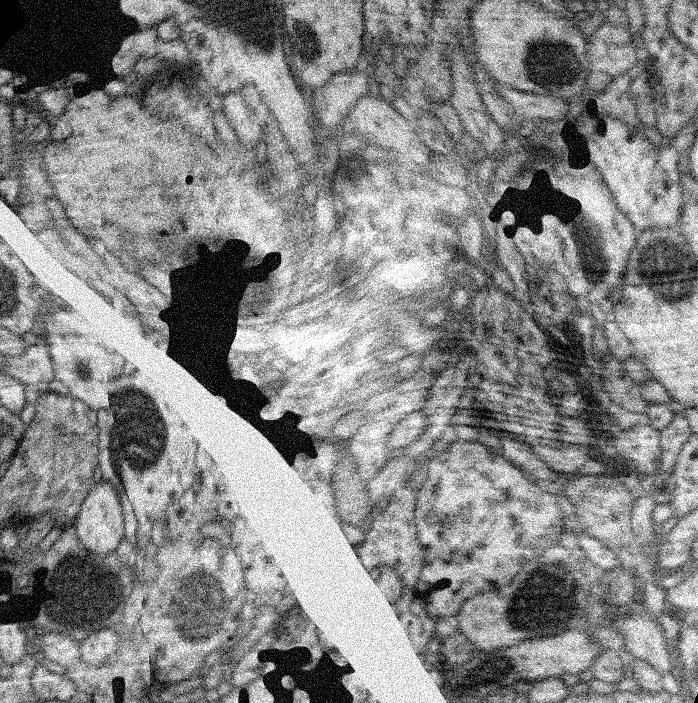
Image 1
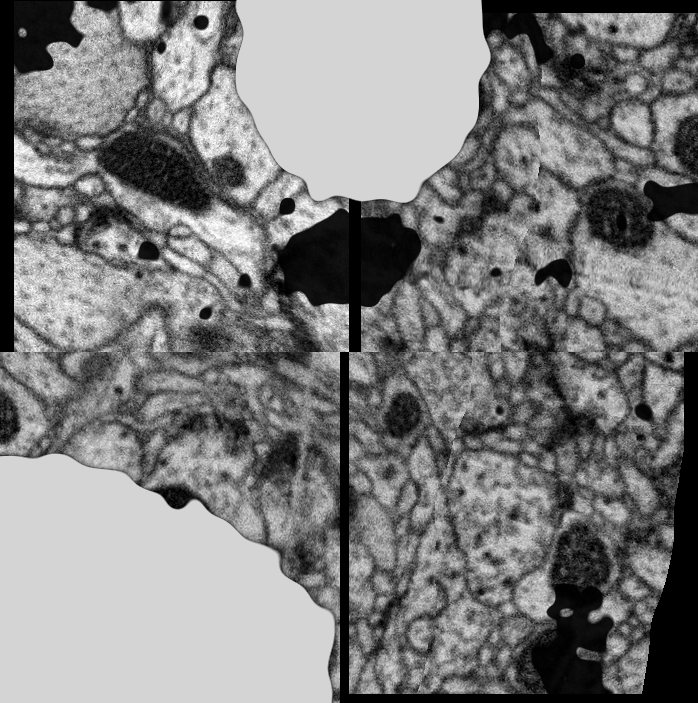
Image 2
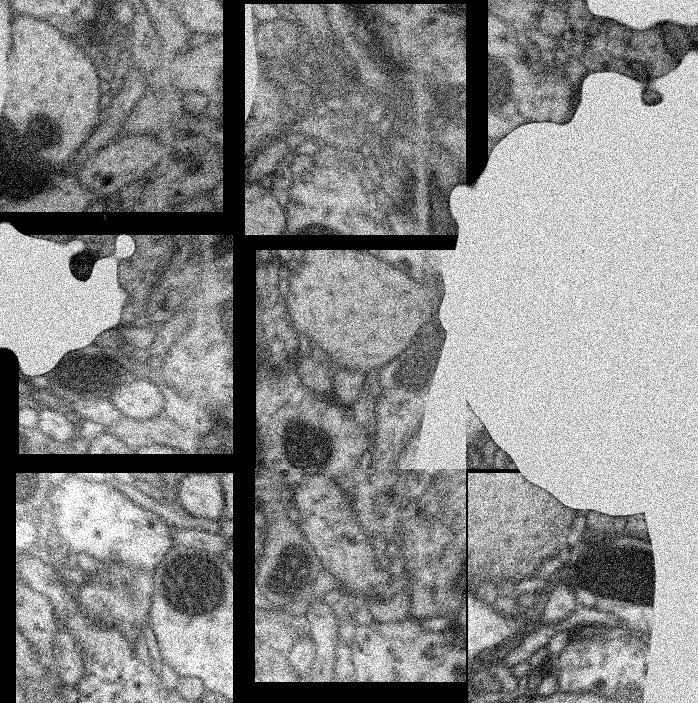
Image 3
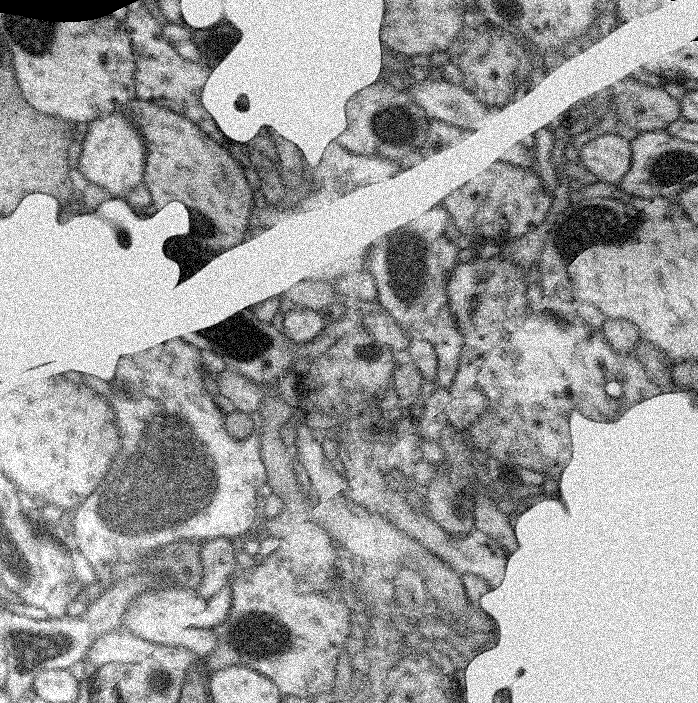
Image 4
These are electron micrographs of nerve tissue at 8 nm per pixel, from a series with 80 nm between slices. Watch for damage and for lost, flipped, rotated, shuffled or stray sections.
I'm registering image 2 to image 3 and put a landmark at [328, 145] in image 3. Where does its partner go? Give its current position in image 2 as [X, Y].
[213, 406]

